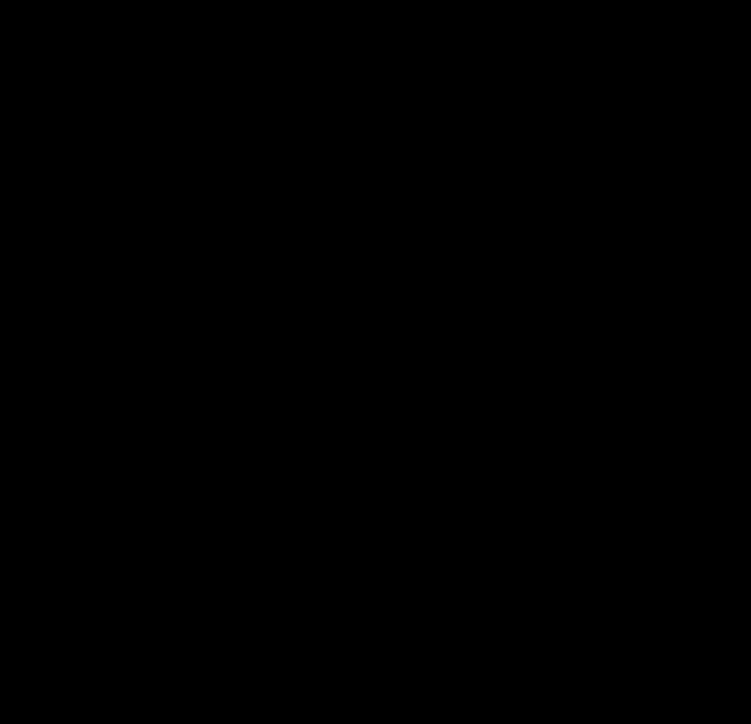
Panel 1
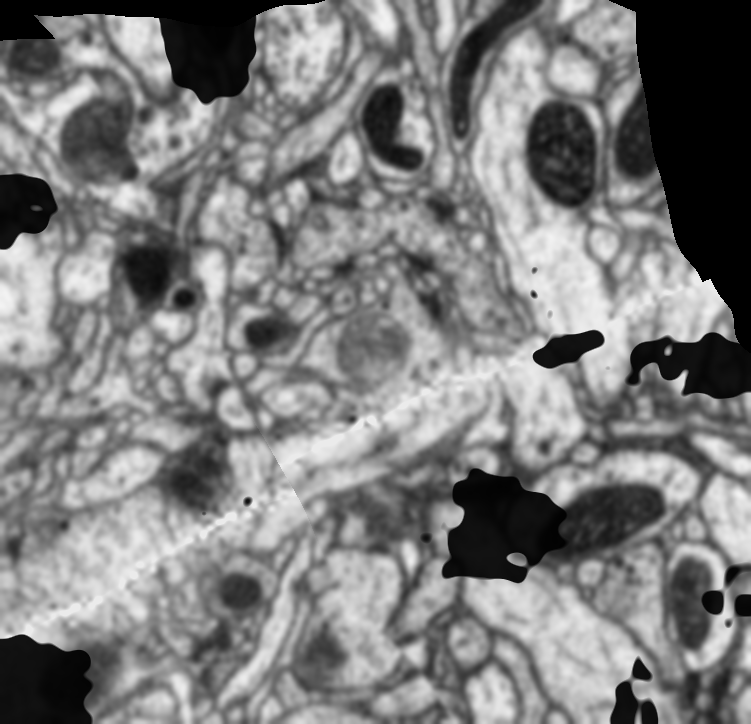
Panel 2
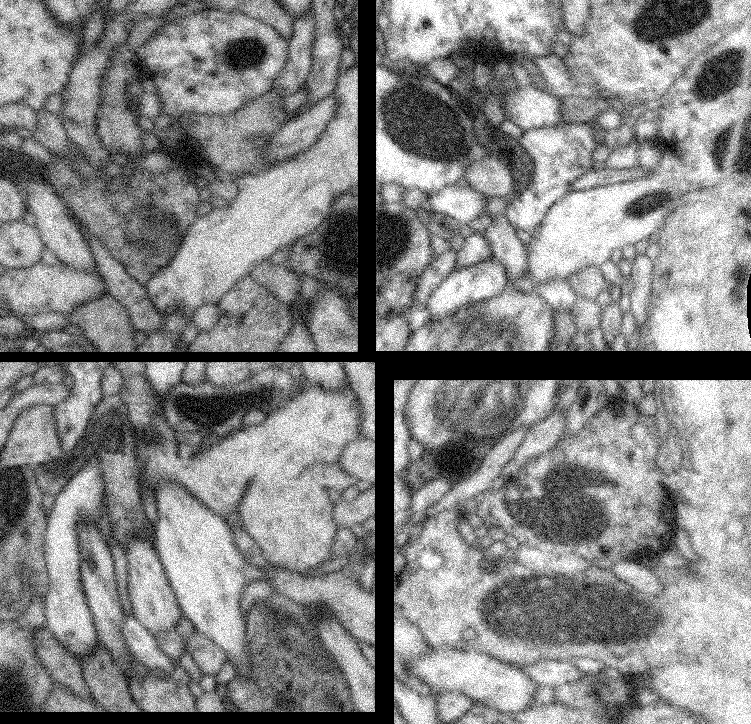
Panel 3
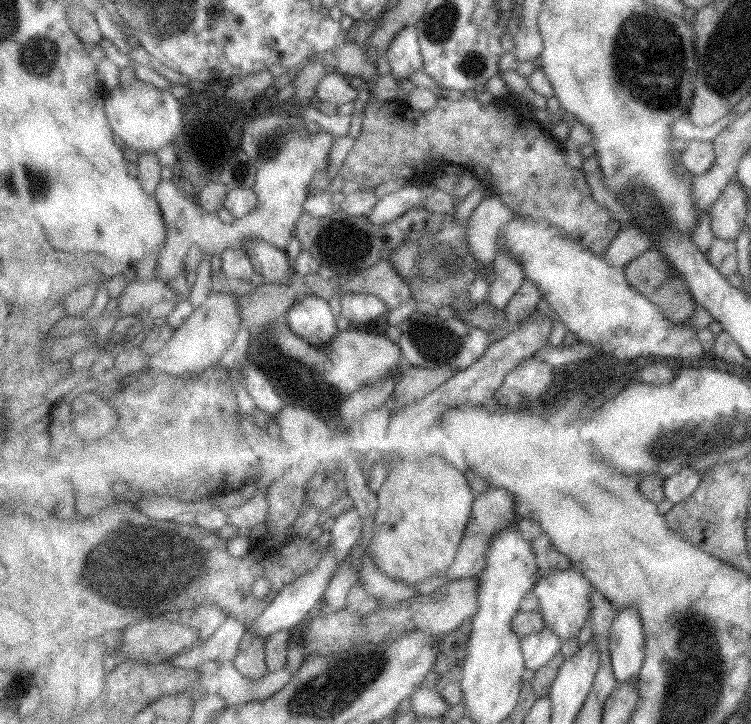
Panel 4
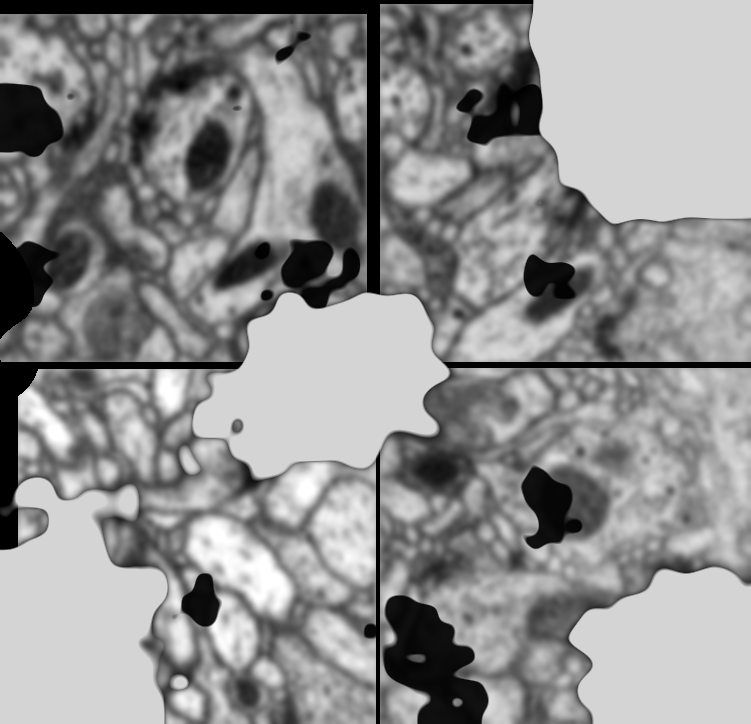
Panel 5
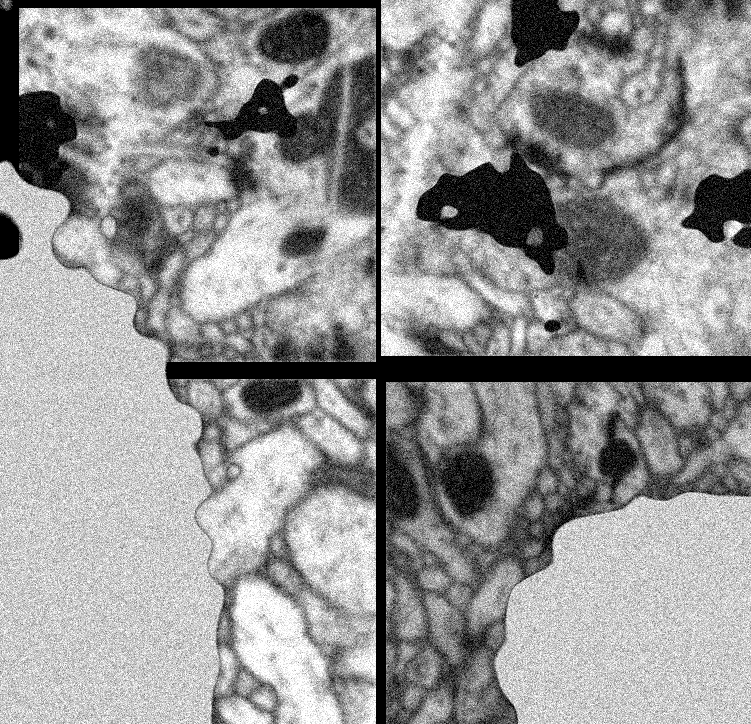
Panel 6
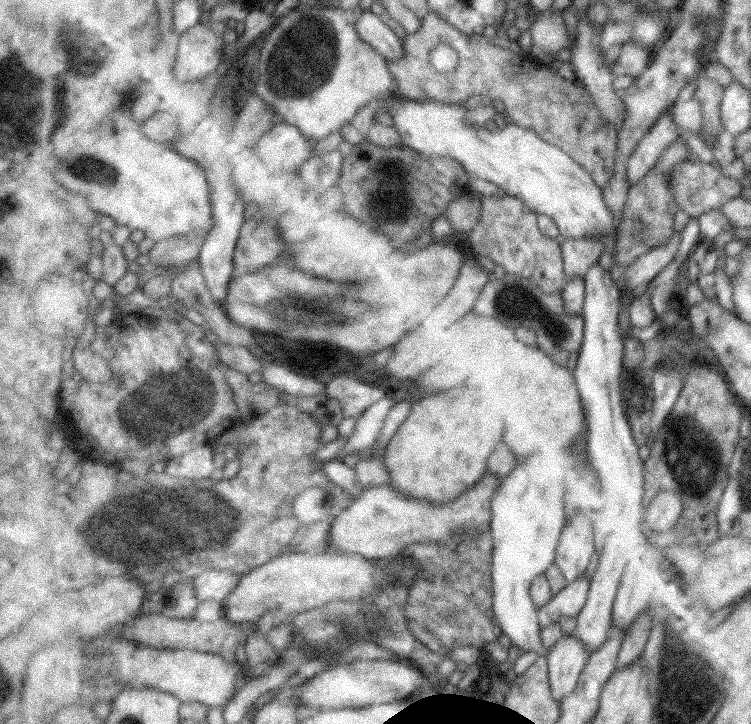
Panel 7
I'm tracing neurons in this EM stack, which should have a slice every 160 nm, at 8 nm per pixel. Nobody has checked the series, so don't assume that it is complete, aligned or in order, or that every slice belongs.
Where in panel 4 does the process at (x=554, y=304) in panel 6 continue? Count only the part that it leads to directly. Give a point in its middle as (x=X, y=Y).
(x=207, y=620)

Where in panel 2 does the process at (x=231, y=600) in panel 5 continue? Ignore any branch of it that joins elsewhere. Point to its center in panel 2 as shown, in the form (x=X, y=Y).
(x=494, y=701)

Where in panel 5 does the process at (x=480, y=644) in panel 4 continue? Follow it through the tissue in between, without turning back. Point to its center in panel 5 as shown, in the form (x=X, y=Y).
(x=229, y=553)

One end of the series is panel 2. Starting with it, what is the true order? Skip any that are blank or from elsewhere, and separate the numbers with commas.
2, 4, 6, 7, 3, 5

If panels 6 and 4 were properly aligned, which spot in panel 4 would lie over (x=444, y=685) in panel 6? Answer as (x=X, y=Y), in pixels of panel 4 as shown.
(x=708, y=276)

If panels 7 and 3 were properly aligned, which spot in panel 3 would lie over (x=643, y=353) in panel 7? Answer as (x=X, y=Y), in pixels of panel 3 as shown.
(x=107, y=414)

